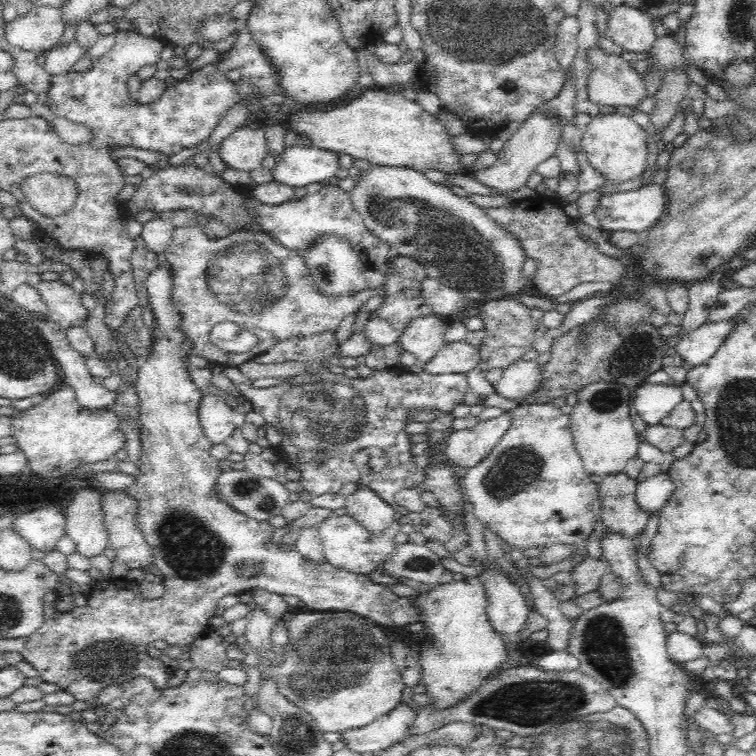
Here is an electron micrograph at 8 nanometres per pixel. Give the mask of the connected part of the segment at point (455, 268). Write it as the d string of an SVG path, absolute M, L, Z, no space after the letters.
M370 165L367 170L361 170L360 177L355 181L355 187L349 192L349 195L351 196L356 213L362 217L366 228L372 232L374 236L377 236L382 242L385 242L396 254L416 258L418 263L424 267L428 278L439 280L445 285L450 285L450 287L460 290L460 292L466 295L468 302L474 300L478 305L481 305L489 300L515 298L517 295L524 294L523 292L526 290L526 286L533 285L532 280L525 279L520 274L520 270L527 256L525 255L523 246L520 246L520 243L515 239L516 236L509 234L507 230L504 230L499 224L496 224L496 222L491 219L491 214L484 213L484 210L472 204L466 197L458 197L458 195L452 193L451 187L430 181L424 173L406 167Z

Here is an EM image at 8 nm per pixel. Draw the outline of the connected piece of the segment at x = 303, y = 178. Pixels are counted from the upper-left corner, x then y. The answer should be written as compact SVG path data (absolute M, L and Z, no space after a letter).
M296 144L286 148L271 172L277 183L309 188L312 184L335 178L339 168L336 152Z

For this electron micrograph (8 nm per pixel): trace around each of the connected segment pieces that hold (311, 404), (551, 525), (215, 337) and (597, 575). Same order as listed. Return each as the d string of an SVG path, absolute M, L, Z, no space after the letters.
M322 332L314 336L296 336L288 340L280 340L278 344L260 355L259 362L264 364L281 363L284 361L304 361L312 368L306 374L296 374L277 386L267 388L252 387L252 381L244 376L238 367L223 366L225 374L234 386L241 392L246 401L252 404L252 411L262 415L266 421L262 434L270 447L277 448L284 466L300 472L300 485L312 497L322 494L340 494L342 485L352 483L357 486L368 486L381 499L392 507L396 515L408 516L413 530L422 533L428 541L439 542L450 554L465 550L468 544L467 532L462 525L454 525L450 515L442 509L432 492L422 492L421 500L426 504L421 512L411 512L394 501L394 495L402 489L422 487L426 470L412 463L415 456L412 453L411 435L406 432L406 426L414 415L427 410L439 410L442 413L451 412L455 406L463 404L467 389L467 375L456 373L433 375L425 370L421 373L398 373L389 369L372 371L368 376L360 378L355 368L347 368L344 374L334 374L328 371L328 366L334 364L334 356L339 343L334 332Z
M528 404L528 406L518 406L508 414L512 416L512 424L510 424L508 432L504 434L504 438L498 442L498 446L496 446L488 456L484 457L484 460L482 460L478 466L470 468L468 474L463 478L464 495L466 495L466 498L470 501L476 519L480 521L482 527L488 527L490 530L493 530L496 535L500 536L509 546L517 550L522 550L523 552L531 548L542 550L542 548L552 546L552 544L556 544L556 542L562 542L567 546L578 549L579 545L583 541L586 541L594 532L594 525L596 521L601 518L601 500L599 497L599 486L590 480L590 476L583 468L581 457L576 451L575 441L569 428L569 416L562 414L561 408L558 408L558 406L554 404Z
M234 322L215 324L210 331L209 337L212 344L216 345L220 350L234 354L248 352L257 345L256 335L240 328Z
M586 557L578 563L571 572L572 580L575 584L575 596L584 596L600 586L601 576L604 576L610 567L604 558Z

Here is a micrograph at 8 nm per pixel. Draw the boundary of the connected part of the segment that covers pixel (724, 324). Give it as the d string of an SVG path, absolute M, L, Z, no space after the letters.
M736 317L720 322L706 320L696 330L679 341L673 353L677 360L688 363L688 369L703 365L717 350L723 340L732 332Z

